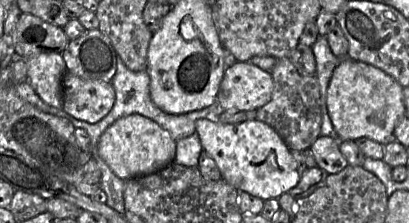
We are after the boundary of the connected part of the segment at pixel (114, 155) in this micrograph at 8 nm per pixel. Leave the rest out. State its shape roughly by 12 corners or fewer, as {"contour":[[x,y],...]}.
{"contour":[[139,114],[103,132],[98,154],[117,177],[172,163],[176,142]]}

